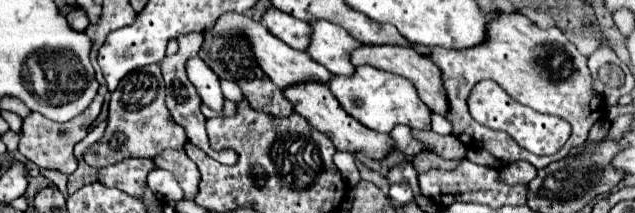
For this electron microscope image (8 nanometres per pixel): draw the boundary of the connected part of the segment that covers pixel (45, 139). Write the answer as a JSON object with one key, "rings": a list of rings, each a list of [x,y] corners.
{"rings":[[[95,96],[93,104],[89,104],[89,108],[79,114],[77,118],[65,122],[65,124],[57,124],[57,122],[51,122],[51,120],[45,120],[41,114],[31,114],[23,120],[23,134],[21,134],[21,140],[19,140],[19,152],[29,160],[33,162],[35,166],[39,168],[47,168],[47,170],[59,170],[63,174],[73,174],[77,170],[77,158],[73,154],[73,148],[77,142],[81,142],[87,132],[89,132],[89,126],[95,122],[95,118],[99,116],[101,112],[101,104],[103,104],[103,96]]]}

